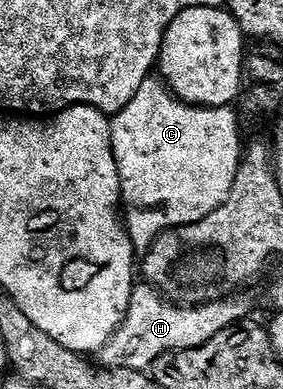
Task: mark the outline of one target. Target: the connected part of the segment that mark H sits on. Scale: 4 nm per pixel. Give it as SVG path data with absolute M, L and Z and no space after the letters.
M139 283L132 288L129 307L123 322L101 351L102 364L109 369L150 370L151 364L166 353L180 353L182 349L201 347L230 325L238 325L248 316L251 305L243 295L224 297L207 305L184 307L168 301L156 286Z

